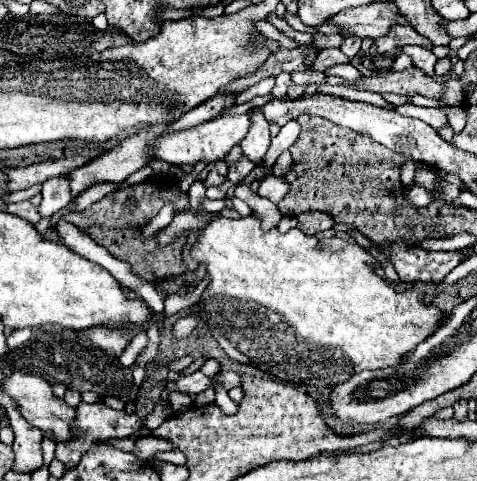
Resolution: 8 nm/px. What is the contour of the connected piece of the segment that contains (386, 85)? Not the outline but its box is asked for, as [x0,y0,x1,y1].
[356,67,445,97]

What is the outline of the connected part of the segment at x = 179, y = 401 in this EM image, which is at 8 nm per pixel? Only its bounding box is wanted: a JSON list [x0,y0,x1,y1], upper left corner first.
[168,391,192,411]

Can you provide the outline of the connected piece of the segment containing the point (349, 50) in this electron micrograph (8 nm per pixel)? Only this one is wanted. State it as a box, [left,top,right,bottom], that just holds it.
[340,37,362,59]

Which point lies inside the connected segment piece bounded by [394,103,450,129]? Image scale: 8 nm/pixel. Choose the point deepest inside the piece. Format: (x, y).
(437, 118)

